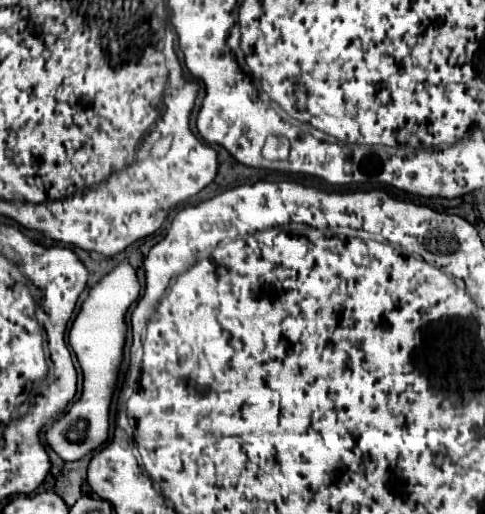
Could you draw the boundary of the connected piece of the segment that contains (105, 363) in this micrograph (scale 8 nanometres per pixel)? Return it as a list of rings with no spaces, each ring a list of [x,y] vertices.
[[[127,263],[115,267],[109,275],[105,275],[85,299],[79,315],[75,317],[69,331],[69,345],[77,355],[77,361],[83,371],[83,393],[77,403],[71,405],[67,415],[53,421],[45,433],[47,445],[63,459],[77,461],[91,451],[97,451],[109,433],[109,405],[111,395],[117,385],[117,373],[123,359],[123,343],[125,343],[125,313],[131,303],[139,297],[139,281],[135,269]]]

